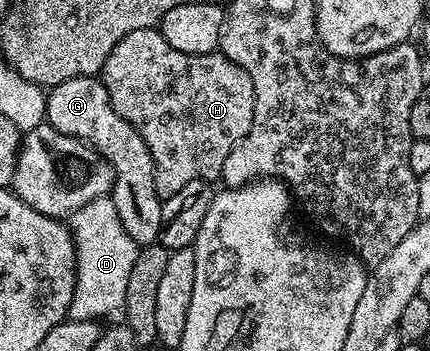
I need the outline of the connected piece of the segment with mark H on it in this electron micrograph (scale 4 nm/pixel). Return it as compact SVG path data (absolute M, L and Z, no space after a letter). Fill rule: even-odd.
M152 27L136 29L116 41L112 53L108 53L108 61L104 61L100 78L104 89L108 89L112 109L116 109L116 113L120 113L120 117L124 117L124 121L144 137L144 145L148 145L154 166L156 193L163 200L180 193L180 189L184 189L184 185L192 185L192 181L217 180L228 153L232 153L252 125L252 77L248 77L243 67L218 51L203 55L180 53L180 49L172 49L172 45L164 41L161 30Z

